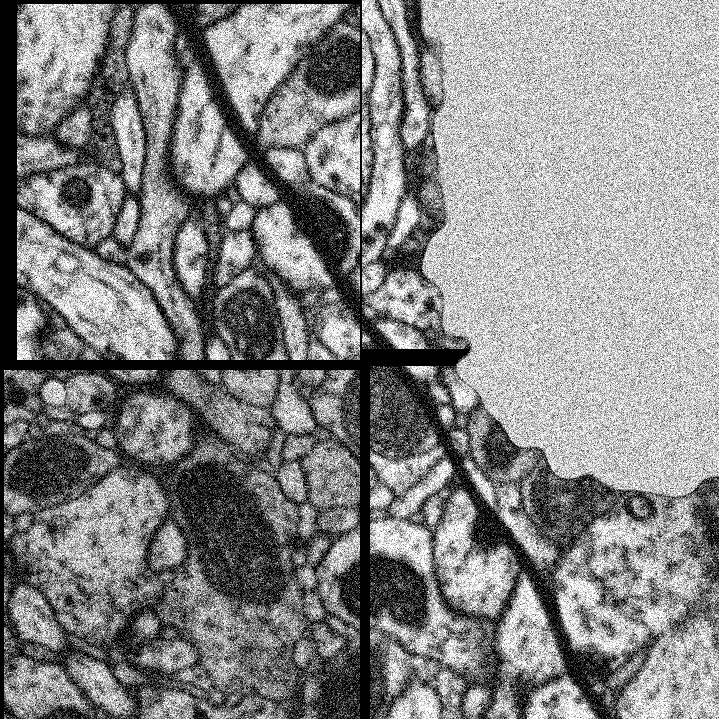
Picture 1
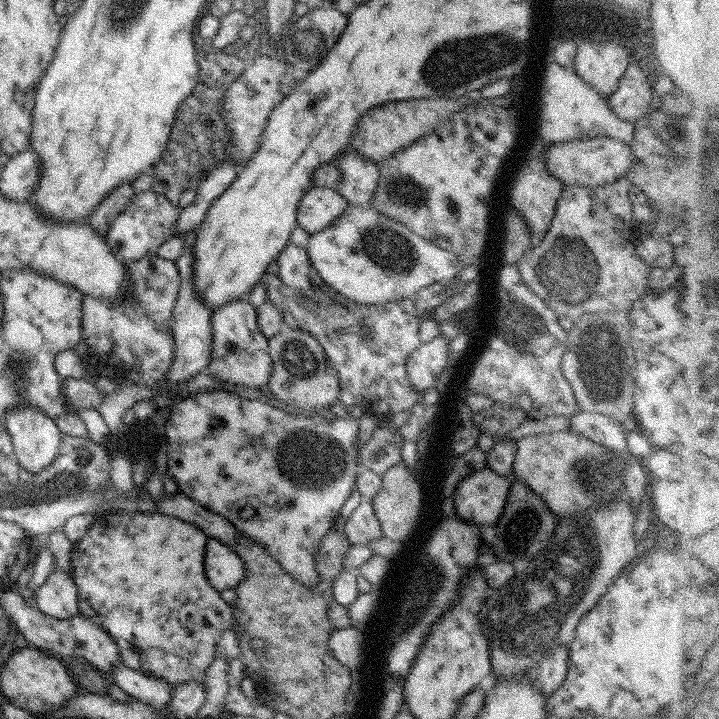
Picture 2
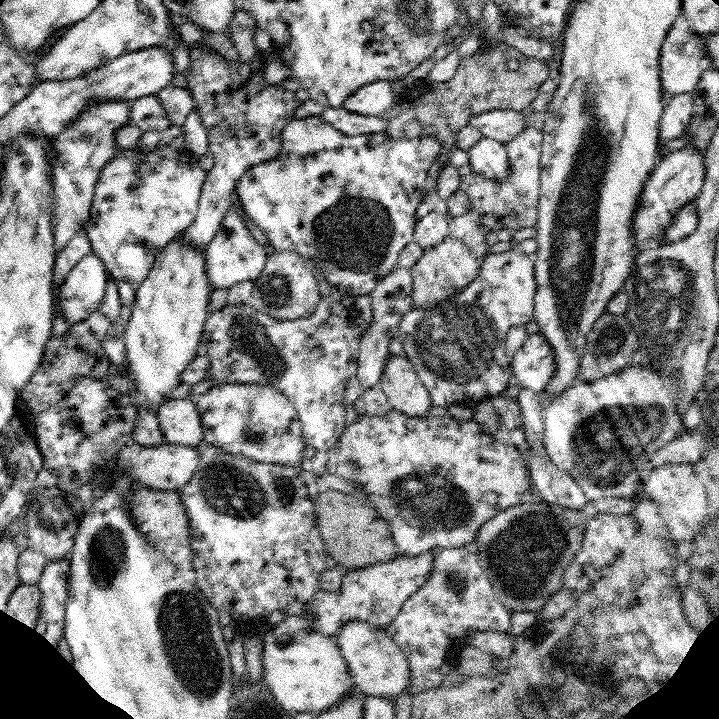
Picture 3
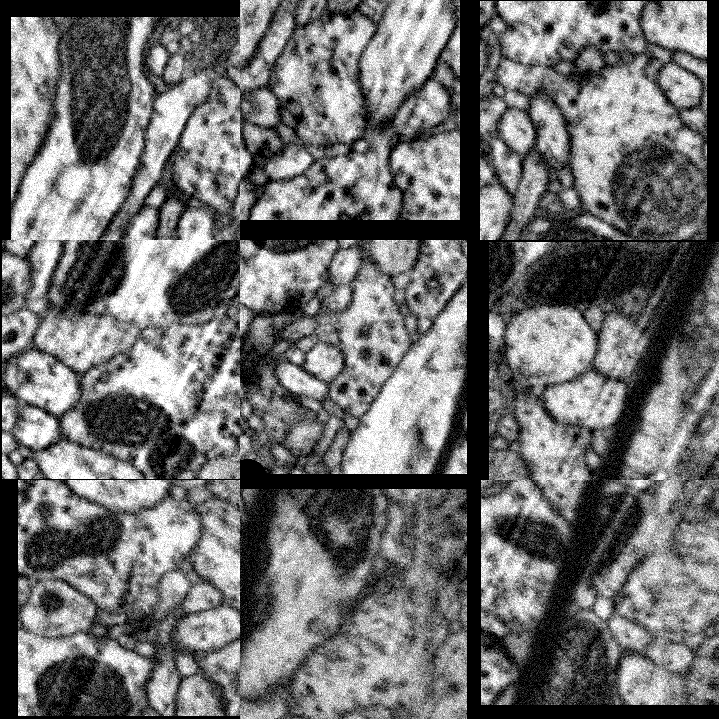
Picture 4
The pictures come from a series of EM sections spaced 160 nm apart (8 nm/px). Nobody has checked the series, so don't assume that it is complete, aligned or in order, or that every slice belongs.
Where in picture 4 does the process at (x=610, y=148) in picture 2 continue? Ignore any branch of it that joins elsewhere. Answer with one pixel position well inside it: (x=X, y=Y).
(x=595, y=402)

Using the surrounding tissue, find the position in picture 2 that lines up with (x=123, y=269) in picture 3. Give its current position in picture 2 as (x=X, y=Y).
(x=159, y=267)

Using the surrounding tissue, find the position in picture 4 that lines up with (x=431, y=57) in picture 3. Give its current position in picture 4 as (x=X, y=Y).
(x=694, y=159)

